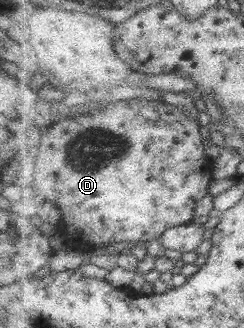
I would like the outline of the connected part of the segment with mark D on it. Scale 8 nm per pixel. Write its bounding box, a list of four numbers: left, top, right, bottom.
[17,98,215,252]

